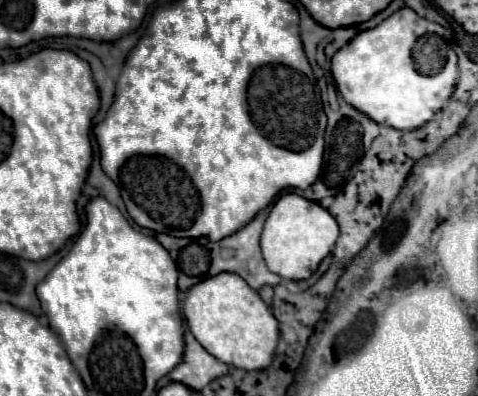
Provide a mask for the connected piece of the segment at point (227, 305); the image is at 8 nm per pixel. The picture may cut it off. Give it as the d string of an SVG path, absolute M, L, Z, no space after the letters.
M220 272L192 286L184 298L184 318L194 338L220 362L242 370L268 368L278 342L278 320L238 274Z

